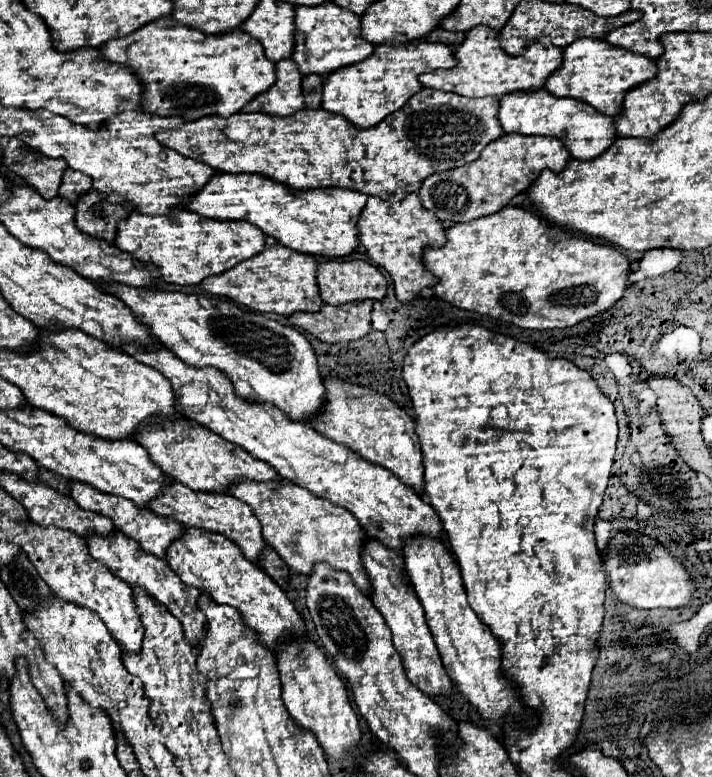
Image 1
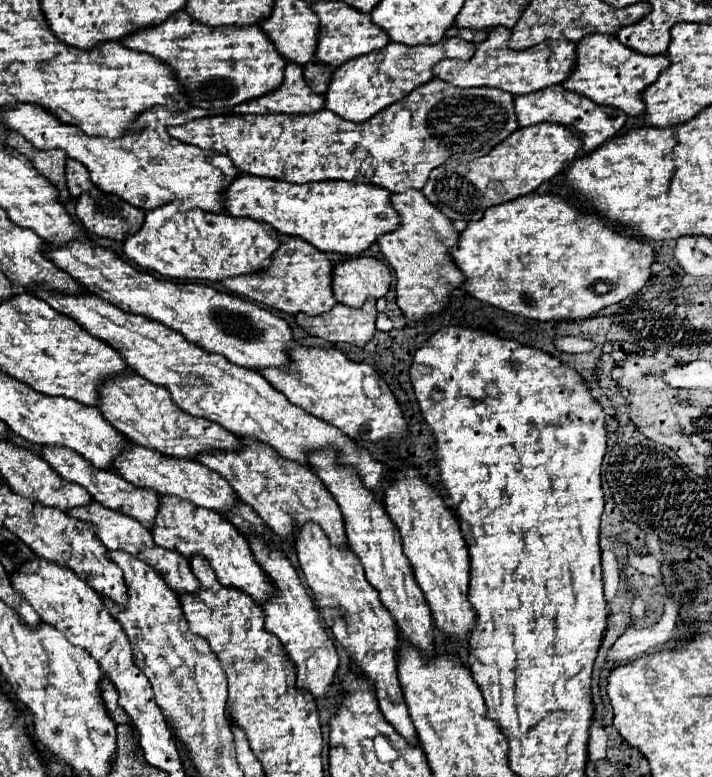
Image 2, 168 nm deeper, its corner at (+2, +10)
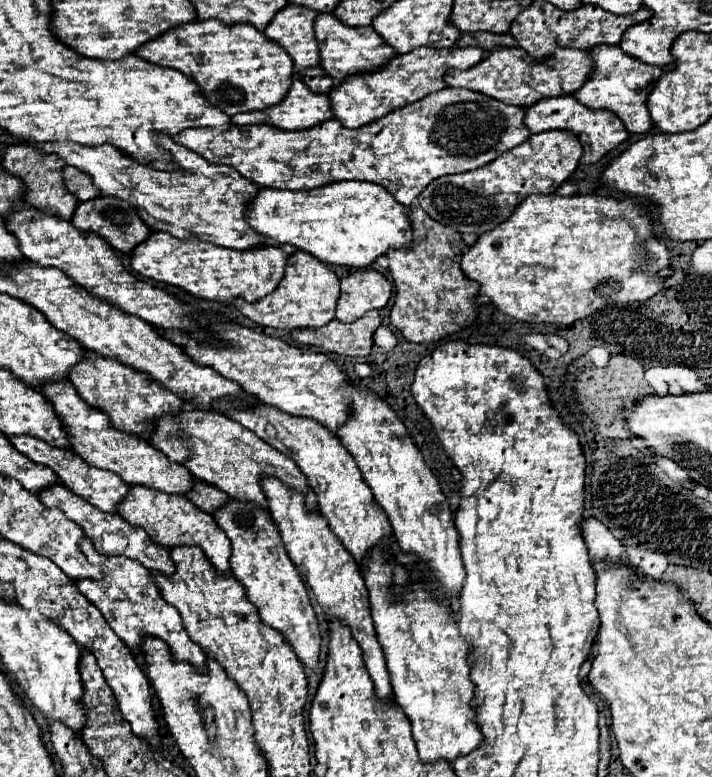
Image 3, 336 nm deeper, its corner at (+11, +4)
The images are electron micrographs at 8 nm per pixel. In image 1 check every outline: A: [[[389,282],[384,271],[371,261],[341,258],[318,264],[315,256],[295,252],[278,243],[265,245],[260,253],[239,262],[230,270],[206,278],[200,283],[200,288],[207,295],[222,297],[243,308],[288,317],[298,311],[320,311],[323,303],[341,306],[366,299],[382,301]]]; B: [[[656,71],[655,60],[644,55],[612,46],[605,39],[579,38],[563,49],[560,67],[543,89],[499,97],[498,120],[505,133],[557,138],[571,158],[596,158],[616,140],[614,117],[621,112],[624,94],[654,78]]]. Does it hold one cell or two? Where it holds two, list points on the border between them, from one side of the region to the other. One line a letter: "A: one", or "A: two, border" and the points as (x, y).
A: two, border (317, 263), (316, 285), (319, 298), (323, 302)
B: two, border (543, 89), (547, 89), (557, 96), (574, 97), (587, 102), (601, 113), (613, 117)

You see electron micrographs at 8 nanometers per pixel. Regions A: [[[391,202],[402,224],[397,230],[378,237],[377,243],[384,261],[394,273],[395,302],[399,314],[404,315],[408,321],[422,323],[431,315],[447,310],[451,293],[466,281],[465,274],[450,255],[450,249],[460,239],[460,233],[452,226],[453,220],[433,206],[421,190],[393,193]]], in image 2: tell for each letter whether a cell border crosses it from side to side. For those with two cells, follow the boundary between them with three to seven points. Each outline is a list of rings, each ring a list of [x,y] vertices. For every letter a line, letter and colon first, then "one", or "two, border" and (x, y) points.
A: one

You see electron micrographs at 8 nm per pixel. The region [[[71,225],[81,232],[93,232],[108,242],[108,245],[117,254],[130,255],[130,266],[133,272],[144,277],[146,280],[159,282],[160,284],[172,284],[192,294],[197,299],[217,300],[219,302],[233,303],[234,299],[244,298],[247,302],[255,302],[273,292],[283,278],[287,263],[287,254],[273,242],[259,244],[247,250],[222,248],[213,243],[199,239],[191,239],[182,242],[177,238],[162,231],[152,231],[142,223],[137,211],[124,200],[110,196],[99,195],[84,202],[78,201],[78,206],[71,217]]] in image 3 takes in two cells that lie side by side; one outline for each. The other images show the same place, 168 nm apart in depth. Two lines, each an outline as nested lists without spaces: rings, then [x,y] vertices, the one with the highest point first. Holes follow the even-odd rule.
[[[99,195],[84,202],[78,201],[78,206],[71,217],[71,225],[81,232],[93,232],[108,242],[108,245],[117,254],[130,255],[130,251],[137,243],[144,242],[152,233],[152,228],[148,228],[142,223],[137,211],[124,200],[110,196]]]
[[[152,231],[144,242],[137,243],[130,251],[130,266],[133,272],[137,272],[146,280],[178,286],[197,299],[233,303],[234,299],[244,298],[252,303],[273,292],[283,278],[288,256],[279,246],[268,242],[247,250],[238,250],[222,248],[222,246],[215,246],[213,243],[199,239],[182,242],[166,232]]]

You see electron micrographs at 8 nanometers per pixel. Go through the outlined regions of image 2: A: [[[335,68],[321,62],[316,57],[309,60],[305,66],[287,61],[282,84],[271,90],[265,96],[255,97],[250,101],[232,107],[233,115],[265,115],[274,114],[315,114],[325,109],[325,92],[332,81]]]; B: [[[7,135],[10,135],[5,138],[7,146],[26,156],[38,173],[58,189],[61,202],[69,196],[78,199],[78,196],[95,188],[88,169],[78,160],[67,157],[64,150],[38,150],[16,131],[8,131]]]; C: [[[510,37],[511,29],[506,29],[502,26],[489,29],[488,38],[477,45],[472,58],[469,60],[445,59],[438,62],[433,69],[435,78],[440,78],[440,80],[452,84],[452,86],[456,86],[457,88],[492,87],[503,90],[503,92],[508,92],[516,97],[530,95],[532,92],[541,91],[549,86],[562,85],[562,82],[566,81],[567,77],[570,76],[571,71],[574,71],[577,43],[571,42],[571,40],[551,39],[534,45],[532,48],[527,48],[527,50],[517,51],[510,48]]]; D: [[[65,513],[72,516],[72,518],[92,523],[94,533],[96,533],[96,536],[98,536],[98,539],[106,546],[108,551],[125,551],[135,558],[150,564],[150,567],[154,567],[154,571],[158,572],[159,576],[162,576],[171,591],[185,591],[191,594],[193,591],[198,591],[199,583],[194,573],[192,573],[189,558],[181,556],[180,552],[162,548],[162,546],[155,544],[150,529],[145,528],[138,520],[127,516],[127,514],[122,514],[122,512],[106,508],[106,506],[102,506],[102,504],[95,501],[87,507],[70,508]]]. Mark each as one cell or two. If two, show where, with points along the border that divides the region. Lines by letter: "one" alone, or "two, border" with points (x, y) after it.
A: two, border (303, 67), (302, 75), (307, 85), (314, 91), (324, 95)
B: two, border (67, 157), (64, 164), (64, 179), (70, 195)
C: one
D: one

